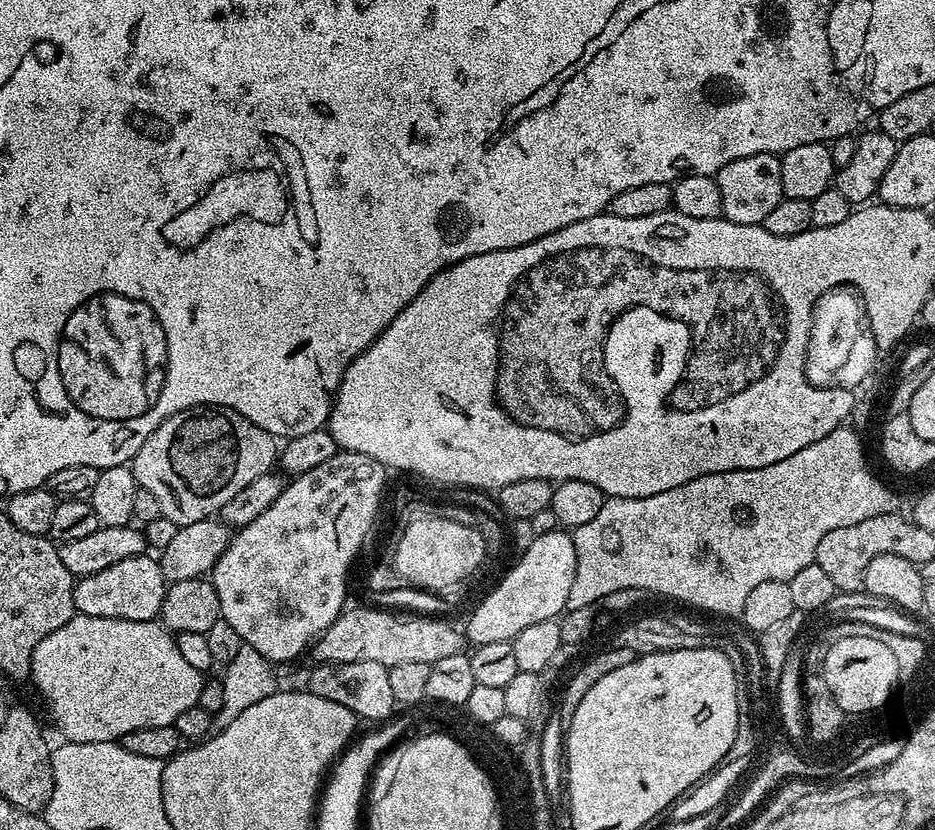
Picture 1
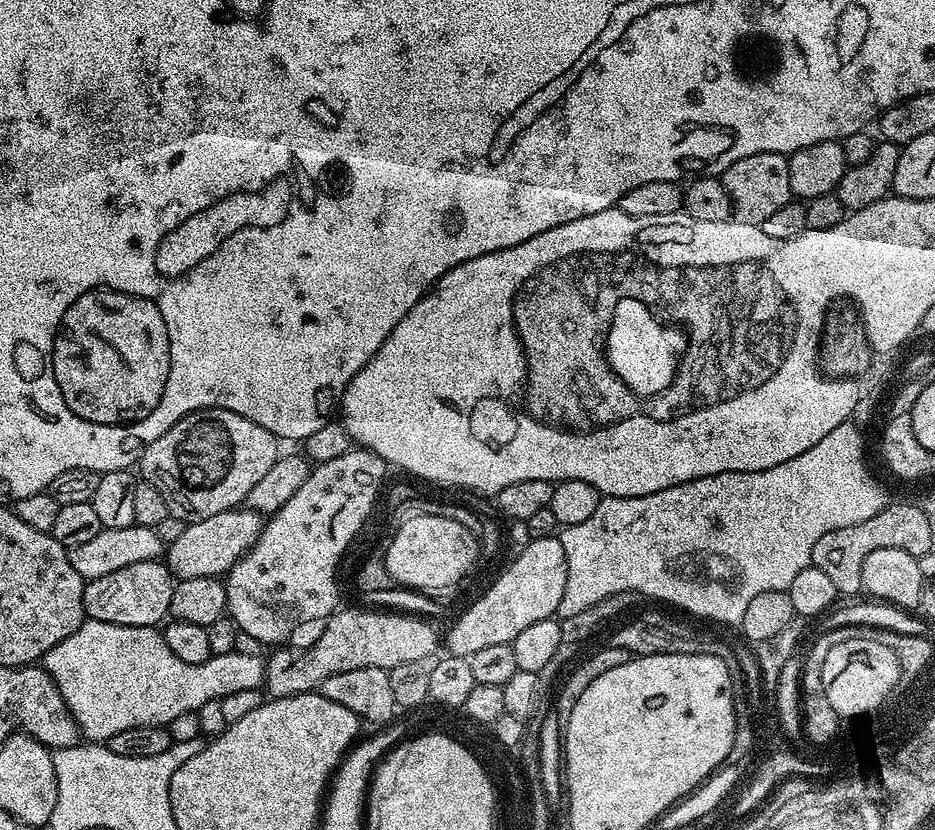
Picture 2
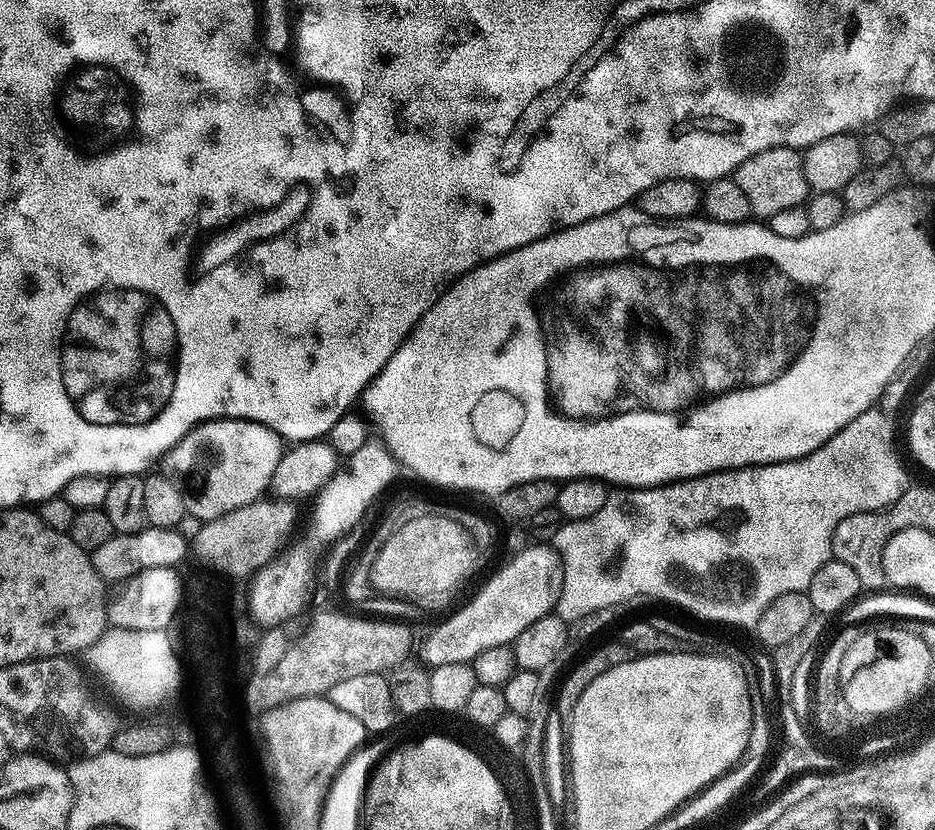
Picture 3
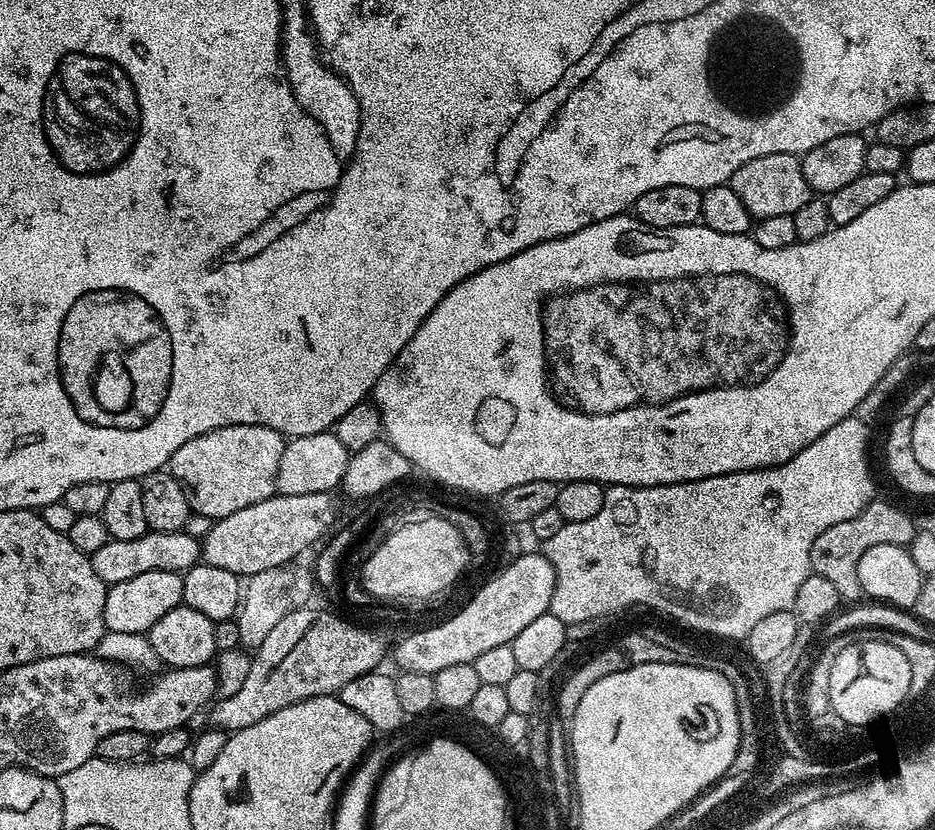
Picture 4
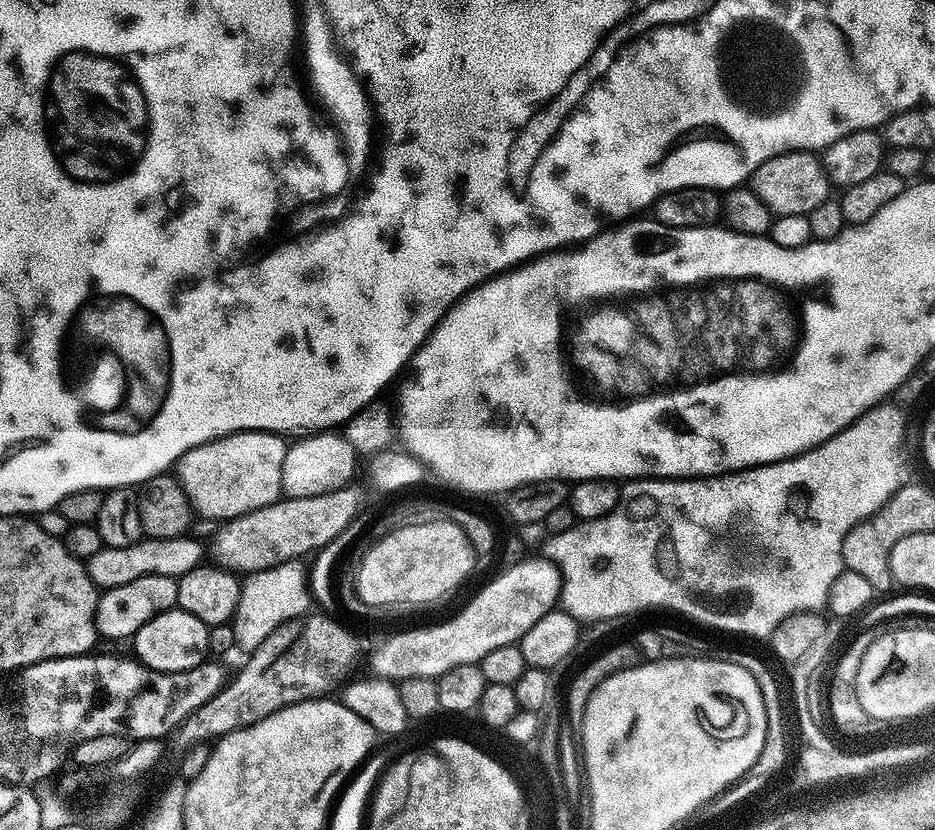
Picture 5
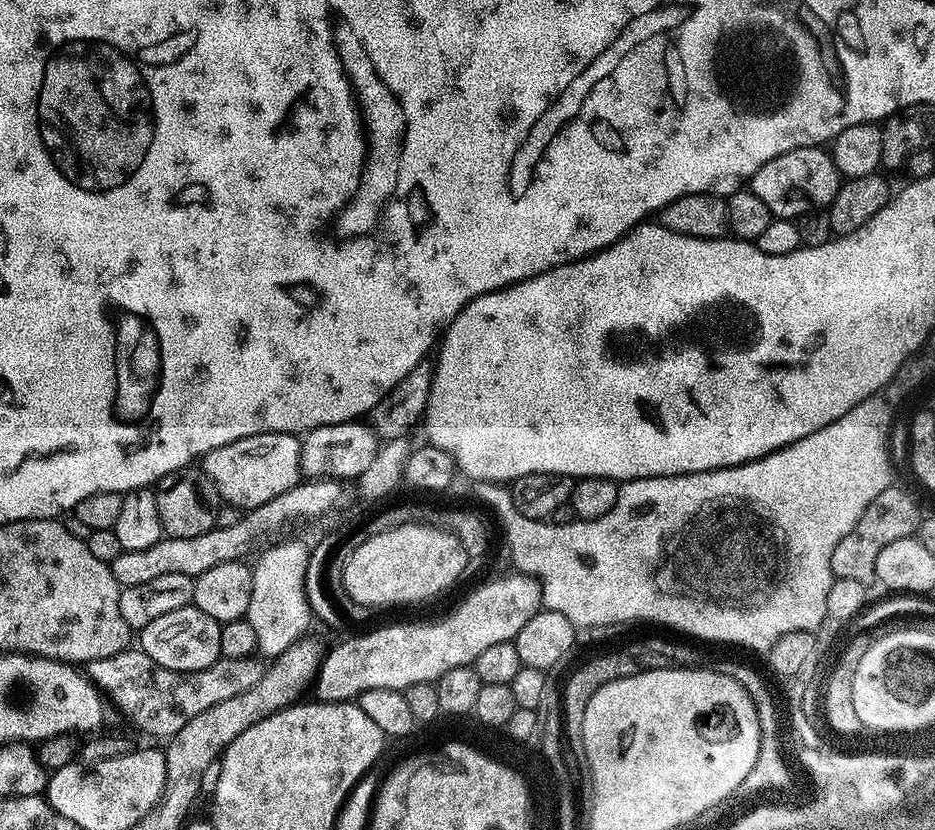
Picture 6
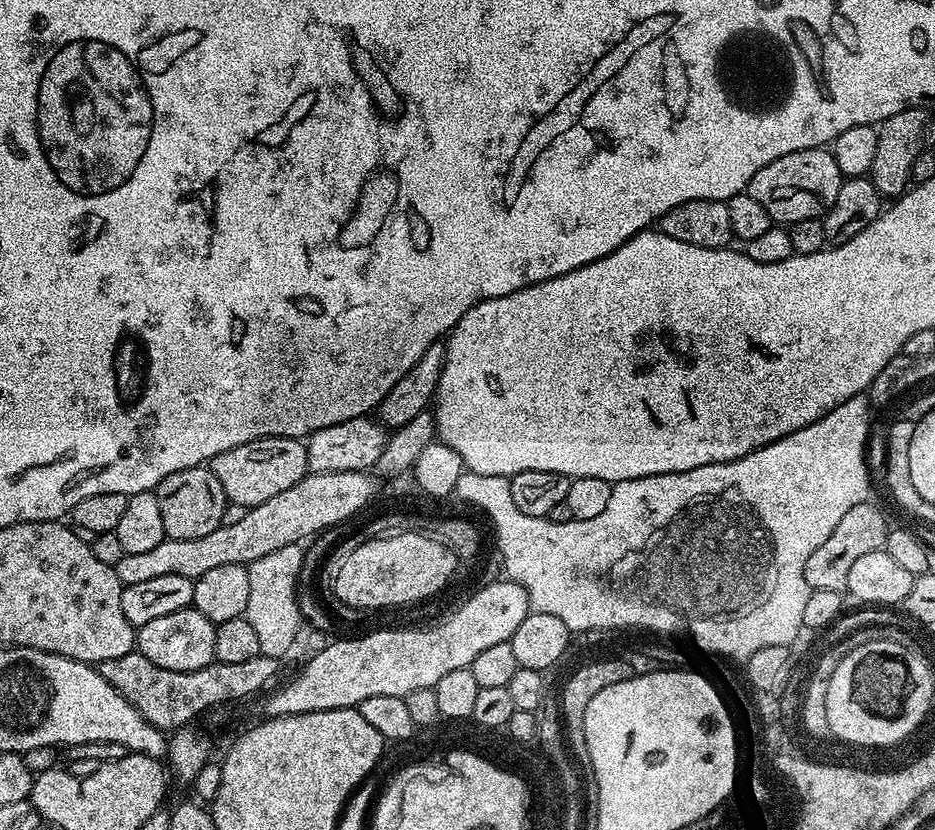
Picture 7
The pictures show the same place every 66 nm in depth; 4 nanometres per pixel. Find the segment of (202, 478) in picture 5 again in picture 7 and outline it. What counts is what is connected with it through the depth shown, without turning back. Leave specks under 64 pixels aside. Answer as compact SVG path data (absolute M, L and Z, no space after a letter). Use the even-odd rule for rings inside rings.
M263 436L218 454L210 461L210 467L214 478L222 482L228 501L248 509L257 508L262 502L274 498L274 494L290 490L290 486L309 475L308 445L303 439L291 436Z

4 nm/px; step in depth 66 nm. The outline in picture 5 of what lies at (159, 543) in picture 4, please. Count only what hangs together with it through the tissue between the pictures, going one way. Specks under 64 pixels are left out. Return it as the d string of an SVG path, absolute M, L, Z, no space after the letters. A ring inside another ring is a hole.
M188 534L174 538L141 538L130 546L105 546L98 554L94 554L86 562L88 573L99 589L126 586L126 582L134 582L134 578L147 576L182 577L205 563L205 546L199 539L192 539Z

